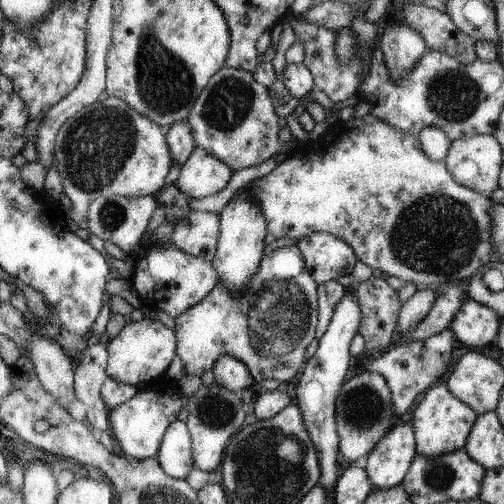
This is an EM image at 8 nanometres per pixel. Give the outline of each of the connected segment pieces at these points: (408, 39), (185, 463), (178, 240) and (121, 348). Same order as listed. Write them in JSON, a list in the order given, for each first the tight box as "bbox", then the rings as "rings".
[{"bbox":[379,21,429,81],"rings":[[[396,21],[386,28],[379,46],[394,81],[407,75],[429,49],[419,32]]]},{"bbox":[158,419,195,479],"rings":[[[179,419],[172,421],[163,436],[158,454],[162,470],[173,479],[186,479],[195,468],[191,449],[191,432]]]},{"bbox":[168,211,220,262],"rings":[[[190,211],[180,219],[168,237],[186,254],[211,262],[217,251],[220,232],[219,214],[210,211]]]},{"bbox":[106,317,177,386],"rings":[[[144,317],[140,321],[132,321],[131,324],[125,324],[119,334],[114,339],[108,341],[106,372],[108,376],[113,379],[129,385],[138,386],[139,384],[142,384],[142,382],[146,382],[150,385],[168,368],[169,362],[173,359],[173,356],[177,354],[176,349],[177,338],[175,332],[170,330],[170,328],[166,328],[166,326],[159,320],[153,321],[150,318]]]}]

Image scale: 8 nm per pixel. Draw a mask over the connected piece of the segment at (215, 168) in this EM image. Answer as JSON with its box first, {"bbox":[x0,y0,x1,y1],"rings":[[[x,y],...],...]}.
{"bbox":[175,146,233,199],"rings":[[[197,146],[182,165],[175,184],[191,199],[201,199],[226,188],[233,174],[228,164]]]}

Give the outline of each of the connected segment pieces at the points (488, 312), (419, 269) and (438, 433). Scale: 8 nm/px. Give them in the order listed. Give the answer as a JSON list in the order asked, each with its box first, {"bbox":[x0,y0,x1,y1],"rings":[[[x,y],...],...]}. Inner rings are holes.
[{"bbox":[449,297,501,348],"rings":[[[466,297],[449,322],[455,338],[468,347],[480,348],[494,343],[501,316],[490,307]]]},{"bbox":[242,113,501,288],"rings":[[[367,113],[361,118],[354,117],[351,121],[342,121],[336,118],[334,125],[329,126],[320,138],[314,142],[308,141],[299,145],[292,153],[287,154],[283,162],[276,165],[276,168],[272,172],[253,180],[242,191],[245,192],[245,197],[252,198],[253,201],[256,201],[260,205],[267,224],[267,232],[274,236],[275,239],[286,236],[286,238],[298,242],[310,233],[332,233],[334,236],[347,241],[354,249],[360,262],[368,264],[374,270],[382,270],[386,276],[396,276],[396,278],[402,281],[417,284],[418,288],[436,288],[450,282],[465,283],[468,278],[475,274],[475,270],[478,270],[481,266],[484,266],[490,261],[501,260],[492,240],[492,220],[495,208],[493,207],[489,194],[481,193],[458,184],[454,180],[452,173],[447,169],[445,159],[431,159],[422,150],[420,139],[417,136],[391,127],[388,123],[377,119],[370,113]]]},{"bbox":[412,384,478,457],"rings":[[[437,384],[424,394],[422,402],[414,412],[412,426],[415,432],[415,449],[418,455],[425,457],[440,456],[464,448],[468,435],[478,415],[461,400],[458,400],[446,384]]]}]

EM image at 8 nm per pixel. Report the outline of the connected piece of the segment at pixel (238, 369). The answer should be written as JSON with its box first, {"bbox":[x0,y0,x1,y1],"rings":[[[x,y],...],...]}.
{"bbox":[213,355,255,394],"rings":[[[222,355],[216,359],[213,369],[215,384],[242,394],[246,389],[255,389],[255,380],[248,367],[236,357]]]}

